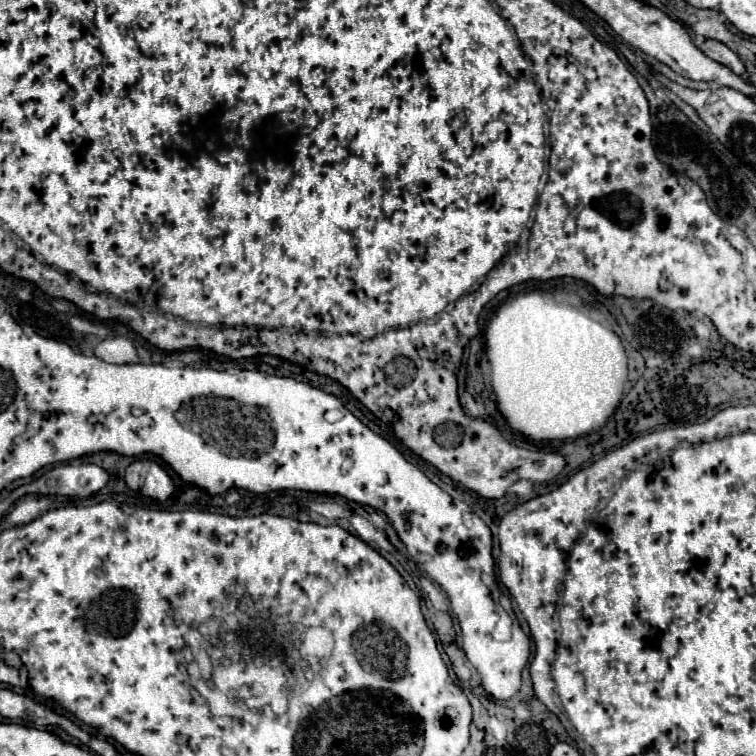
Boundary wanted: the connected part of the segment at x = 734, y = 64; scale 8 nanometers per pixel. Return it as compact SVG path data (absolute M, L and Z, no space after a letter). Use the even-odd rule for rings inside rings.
M705 40L703 46L701 46L701 50L703 50L709 58L713 58L715 62L719 62L719 64L731 68L735 74L741 76L741 74L745 72L745 66L743 66L743 62L739 60L739 56L737 56L733 50L729 50L723 42L717 42L717 40Z

